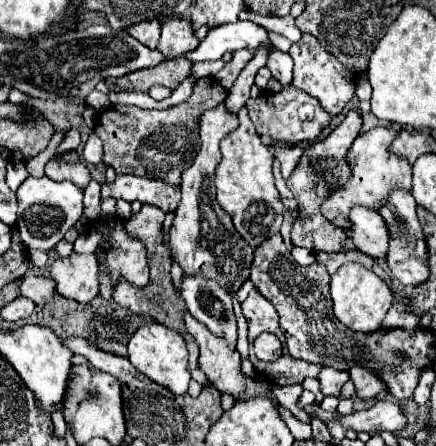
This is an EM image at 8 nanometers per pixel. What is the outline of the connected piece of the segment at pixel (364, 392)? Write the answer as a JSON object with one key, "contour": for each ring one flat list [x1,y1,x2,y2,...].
{"contour":[[351,367,347,373,349,373,349,379,355,383,355,395,359,399,377,397,385,389,383,381,371,371,365,371,363,367]]}

